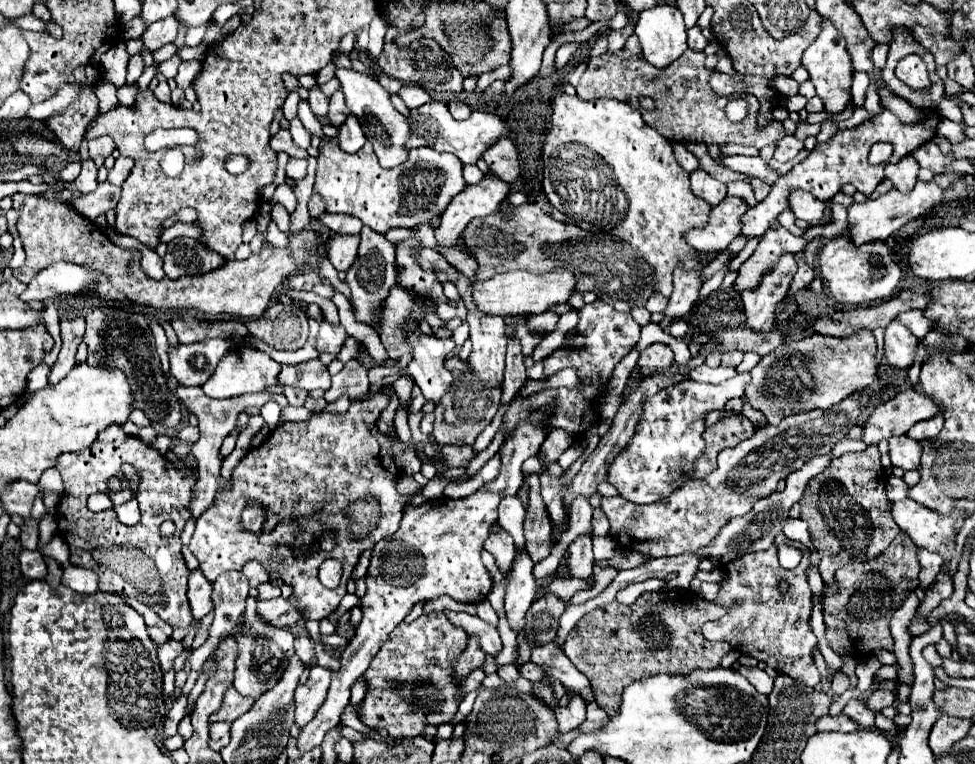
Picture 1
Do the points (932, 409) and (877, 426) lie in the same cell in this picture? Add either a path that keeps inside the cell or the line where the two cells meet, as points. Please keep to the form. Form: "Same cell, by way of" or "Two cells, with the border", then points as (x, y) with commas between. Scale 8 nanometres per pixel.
Same cell, by way of (904, 416)

